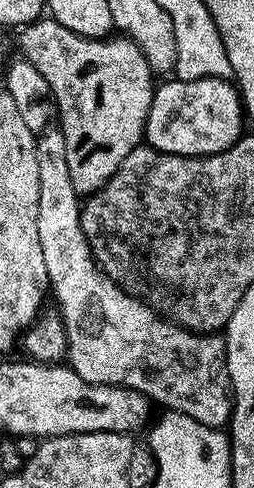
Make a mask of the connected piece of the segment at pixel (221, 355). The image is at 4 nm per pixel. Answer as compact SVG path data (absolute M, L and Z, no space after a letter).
M47 127L38 134L37 137L37 175L41 179L41 199L37 201L37 235L41 235L41 255L45 255L45 271L47 272L47 283L50 292L53 294L53 301L57 306L57 311L63 319L63 326L67 332L67 355L66 360L69 362L71 369L77 371L77 375L81 375L81 379L85 379L85 383L97 383L98 385L124 385L127 389L132 389L138 393L143 393L156 406L164 405L164 410L173 413L184 413L193 419L197 419L197 423L207 425L211 429L223 429L230 422L231 406L233 404L233 394L231 391L231 380L229 379L229 371L227 370L227 342L222 336L214 333L193 333L189 329L183 329L174 321L166 316L158 317L149 306L143 301L138 301L135 297L130 297L121 286L115 285L116 278L108 275L101 268L95 256L91 254L91 245L87 242L87 237L83 233L81 227L81 219L79 211L81 208L80 194L75 192L73 187L73 179L69 179L69 162L65 159L65 135L62 128Z

